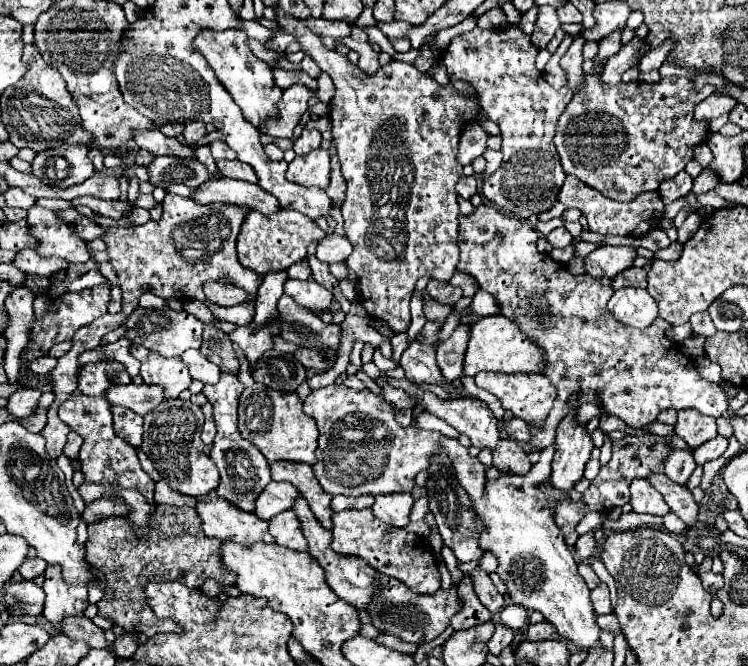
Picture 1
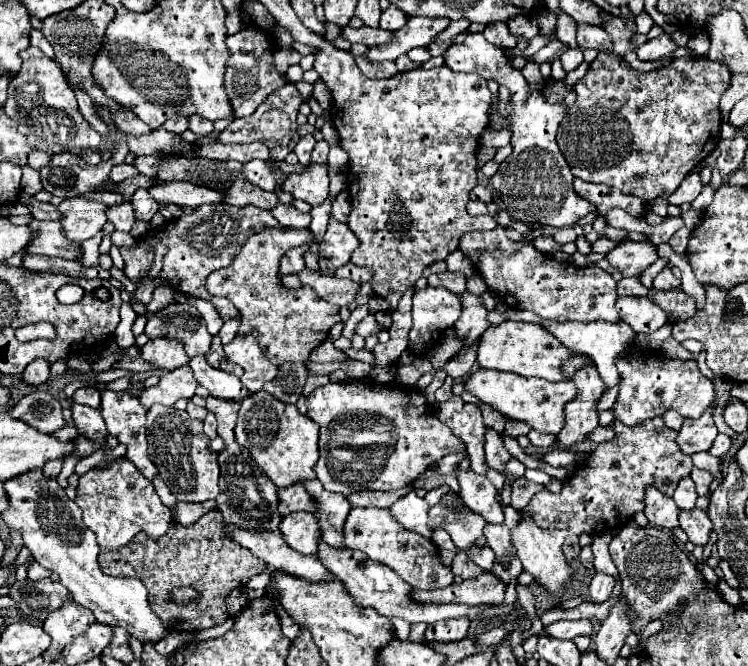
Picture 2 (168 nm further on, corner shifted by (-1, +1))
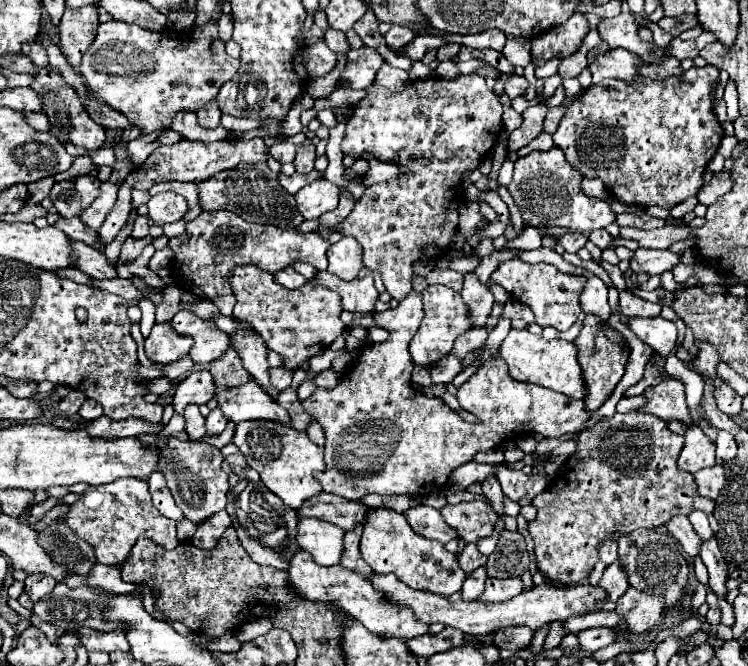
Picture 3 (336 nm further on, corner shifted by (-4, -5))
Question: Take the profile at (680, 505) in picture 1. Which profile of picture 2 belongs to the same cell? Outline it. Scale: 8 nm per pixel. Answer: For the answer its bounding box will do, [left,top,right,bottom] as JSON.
[680,510,712,546]

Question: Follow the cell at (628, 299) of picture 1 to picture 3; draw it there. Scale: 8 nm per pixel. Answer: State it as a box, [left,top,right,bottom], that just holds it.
[629,316,677,356]

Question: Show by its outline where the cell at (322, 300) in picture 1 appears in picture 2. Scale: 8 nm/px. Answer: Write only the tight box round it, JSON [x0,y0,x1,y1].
[298,268,360,306]

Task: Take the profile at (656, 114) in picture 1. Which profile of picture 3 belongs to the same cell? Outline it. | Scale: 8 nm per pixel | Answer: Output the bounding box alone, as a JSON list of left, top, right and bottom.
[553,64,725,210]

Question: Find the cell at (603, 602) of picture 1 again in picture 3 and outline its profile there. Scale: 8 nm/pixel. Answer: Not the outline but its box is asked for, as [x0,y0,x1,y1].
[599,562,629,602]

